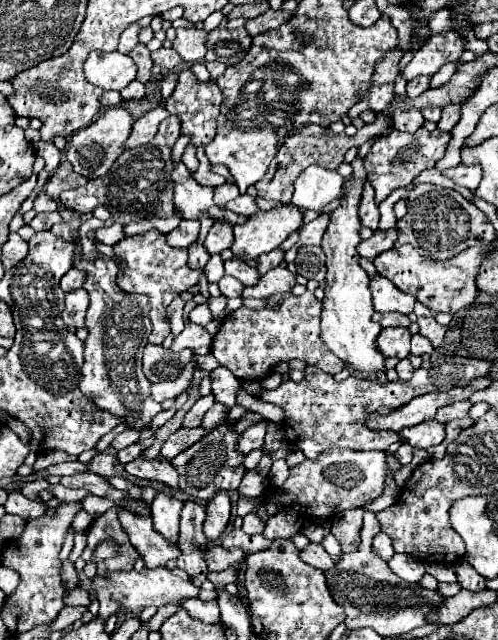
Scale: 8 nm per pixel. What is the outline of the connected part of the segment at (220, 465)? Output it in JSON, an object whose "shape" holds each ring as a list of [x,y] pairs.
{"shape":[[[215,401],[213,407],[203,415],[203,421],[201,421],[201,429],[205,429],[207,433],[195,445],[191,445],[189,449],[185,449],[183,453],[179,453],[177,457],[171,459],[173,467],[179,473],[179,487],[189,497],[211,499],[219,491],[237,491],[237,487],[245,475],[245,467],[243,467],[245,455],[237,451],[241,433],[235,431],[235,423],[231,423],[227,419],[227,415],[229,415],[229,407]]]}

